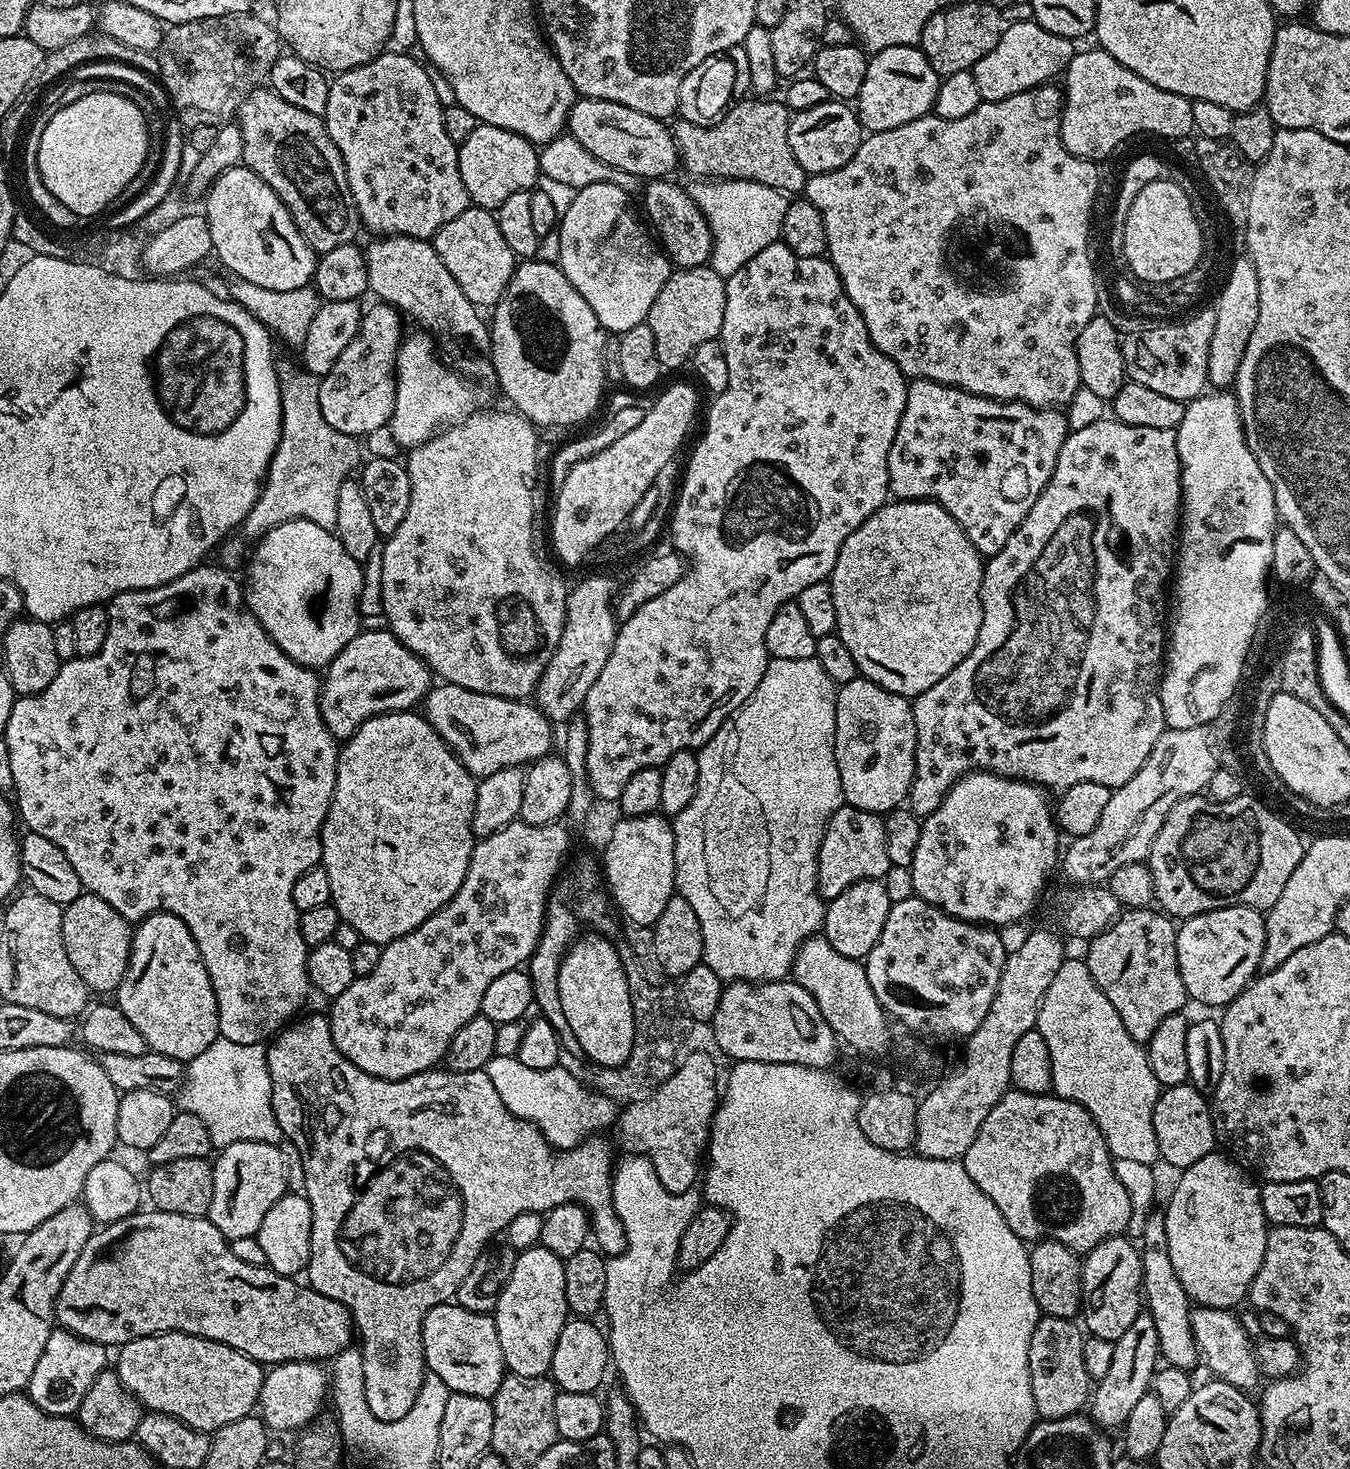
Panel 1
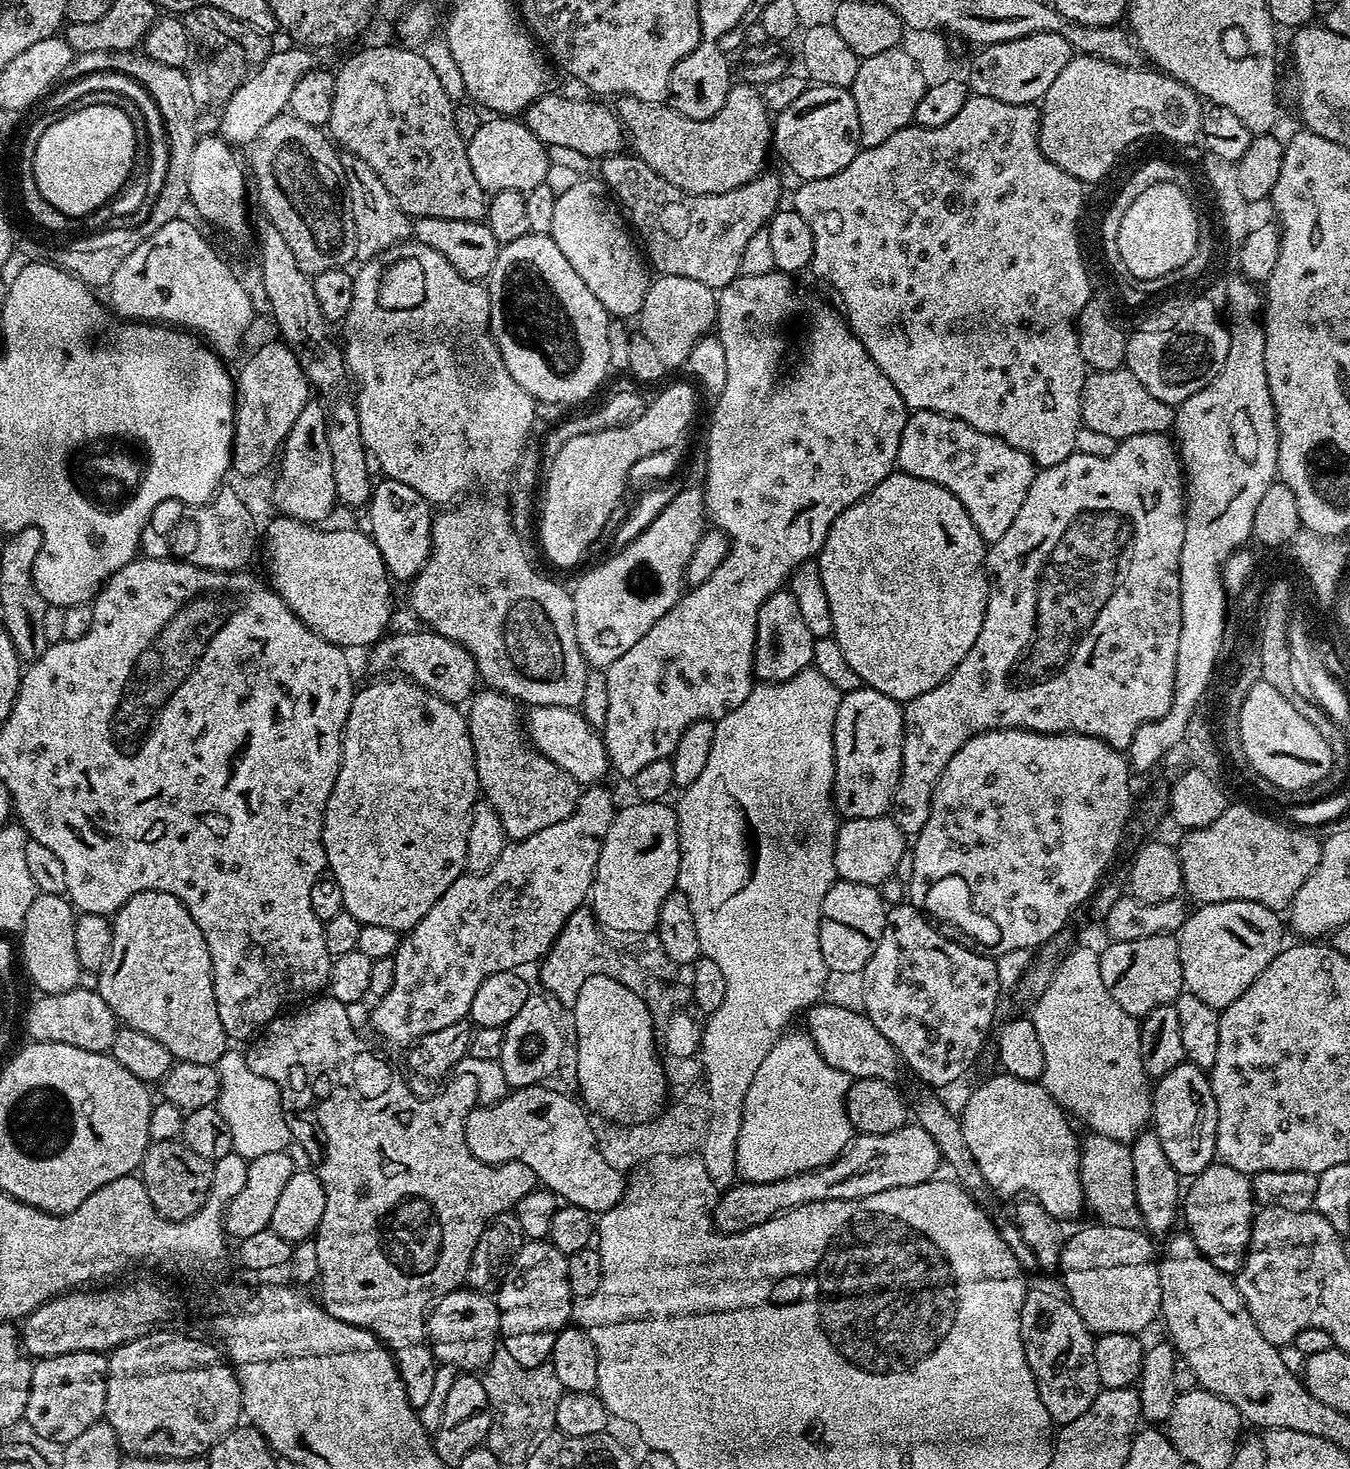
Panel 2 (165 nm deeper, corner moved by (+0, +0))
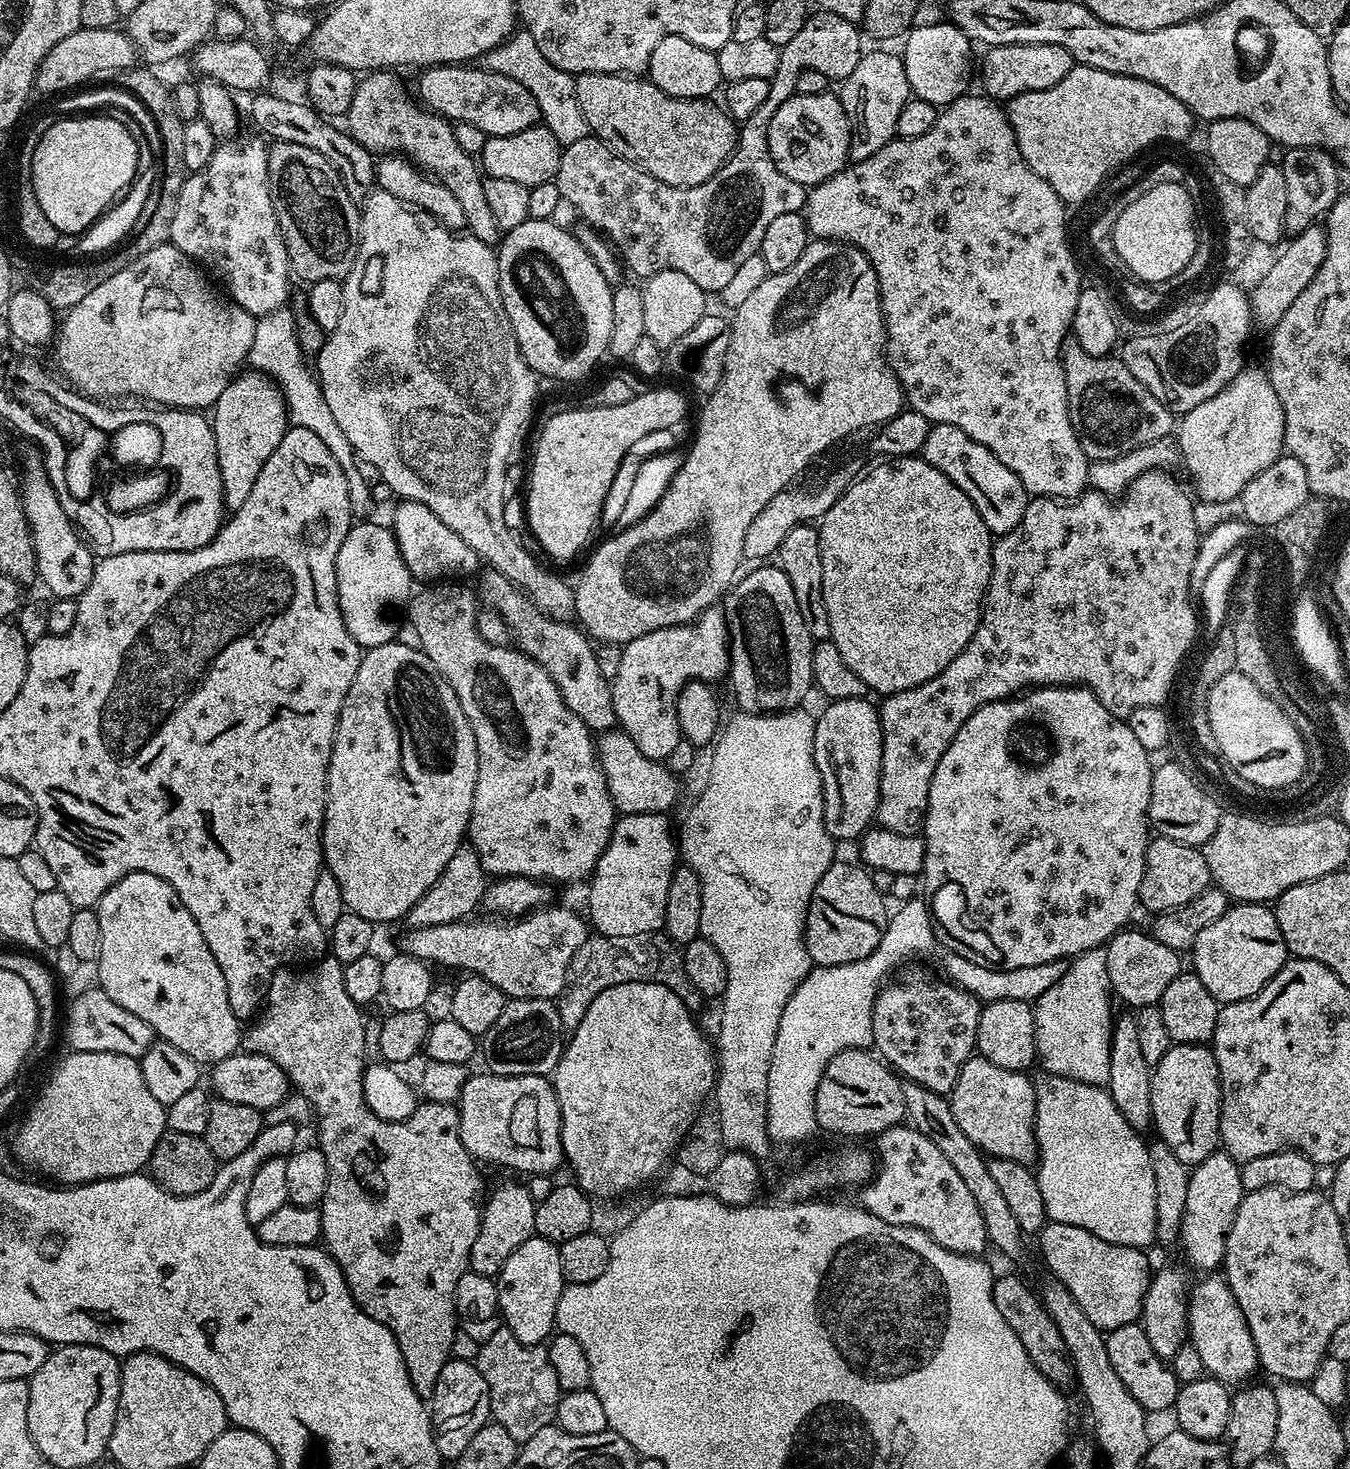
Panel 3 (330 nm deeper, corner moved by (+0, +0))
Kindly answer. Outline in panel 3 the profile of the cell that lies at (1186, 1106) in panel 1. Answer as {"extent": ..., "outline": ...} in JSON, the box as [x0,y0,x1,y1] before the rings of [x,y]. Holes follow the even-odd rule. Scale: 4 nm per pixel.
{"extent":[1150,1044,1221,1166],"outline":[[[1177,1044],[1162,1054],[1162,1062],[1152,1068],[1152,1085],[1150,1086],[1150,1106],[1152,1123],[1159,1139],[1174,1150],[1178,1162],[1195,1166],[1201,1164],[1210,1154],[1221,1147],[1220,1142],[1220,1075],[1218,1062],[1211,1047],[1205,1044]]]}

